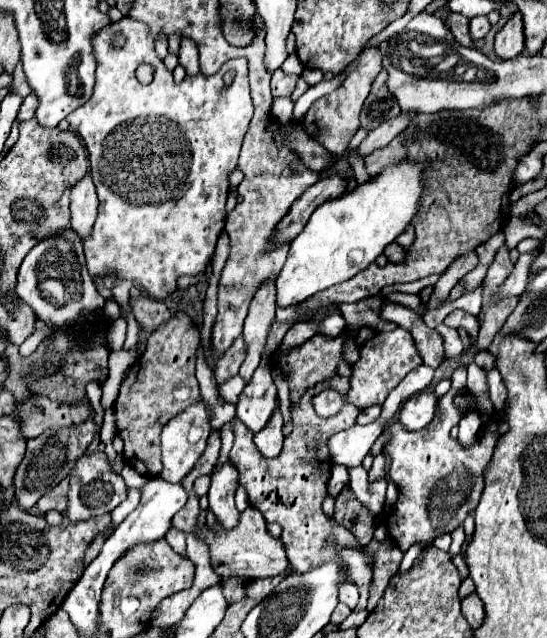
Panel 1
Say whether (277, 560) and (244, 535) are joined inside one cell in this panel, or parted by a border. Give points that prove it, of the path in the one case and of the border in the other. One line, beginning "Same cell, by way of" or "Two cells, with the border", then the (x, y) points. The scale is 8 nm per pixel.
Same cell, by way of (277, 559)

